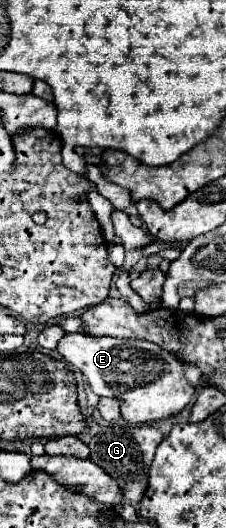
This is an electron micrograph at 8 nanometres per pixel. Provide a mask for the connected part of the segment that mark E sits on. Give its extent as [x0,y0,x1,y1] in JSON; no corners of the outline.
[57,333,195,425]

